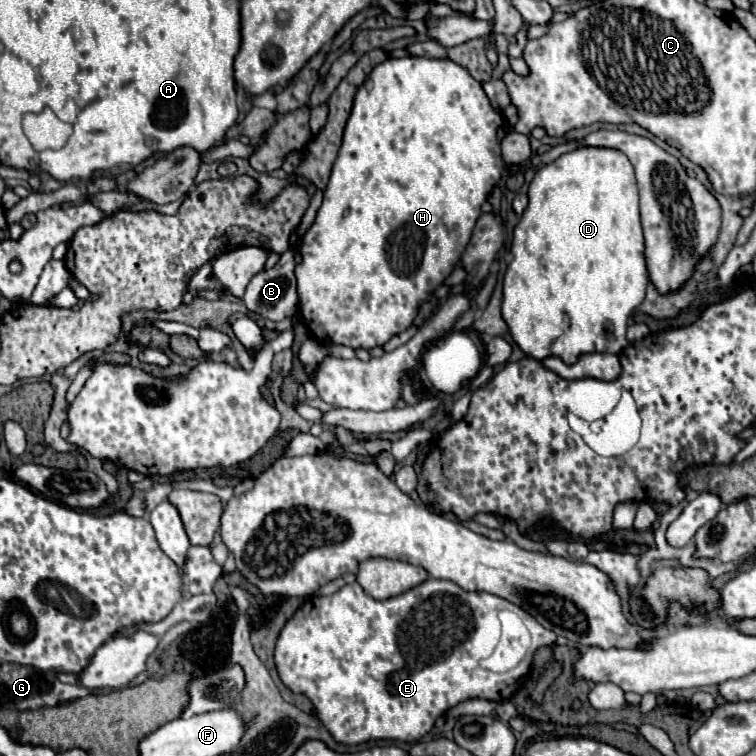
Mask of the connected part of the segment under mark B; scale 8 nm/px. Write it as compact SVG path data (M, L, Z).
M298 245L282 253L272 269L260 271L246 287L244 305L248 311L270 321L290 319L298 313L296 279L294 279L294 253Z

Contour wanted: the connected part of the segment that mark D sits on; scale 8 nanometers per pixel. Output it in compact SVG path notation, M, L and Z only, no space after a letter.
M580 147L572 153L564 153L554 163L544 165L536 171L530 187L528 187L530 205L524 211L520 223L514 229L512 237L512 255L514 261L510 263L504 275L504 301L502 301L502 317L510 329L514 343L532 359L544 361L546 357L558 357L564 363L572 365L584 353L614 353L618 355L626 345L626 327L630 313L642 303L646 285L648 285L648 271L644 263L644 237L640 227L640 213L638 213L638 189L634 179L634 169L628 157L616 149L598 149L598 147Z

